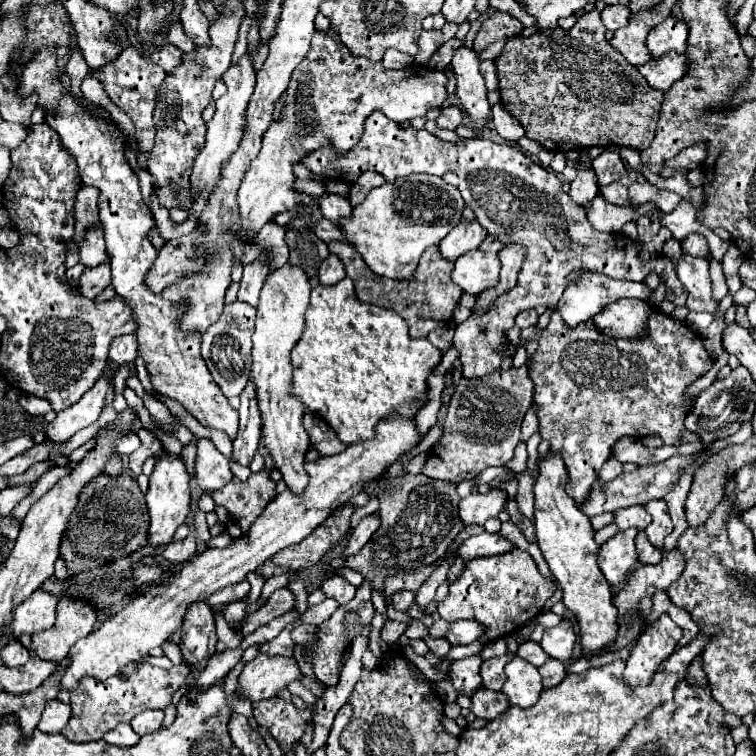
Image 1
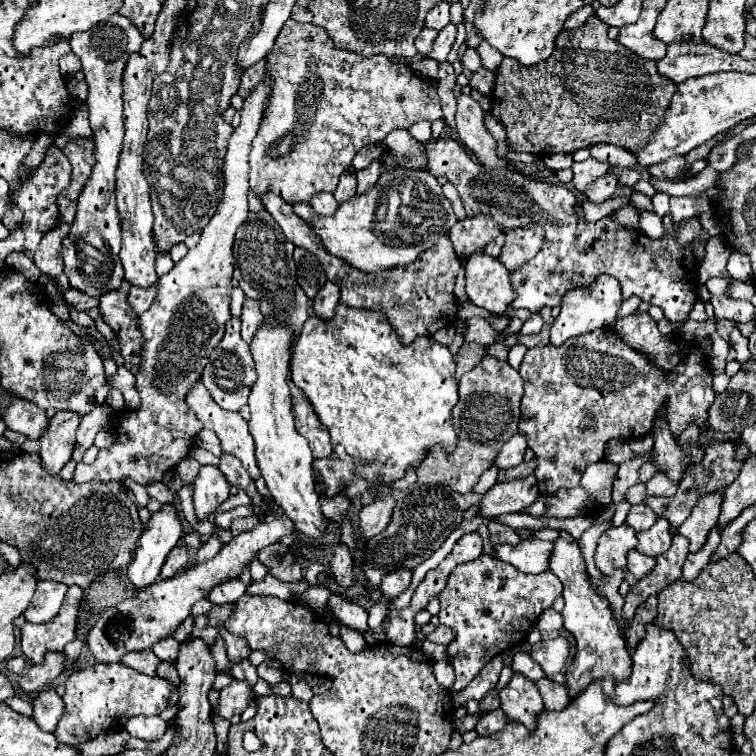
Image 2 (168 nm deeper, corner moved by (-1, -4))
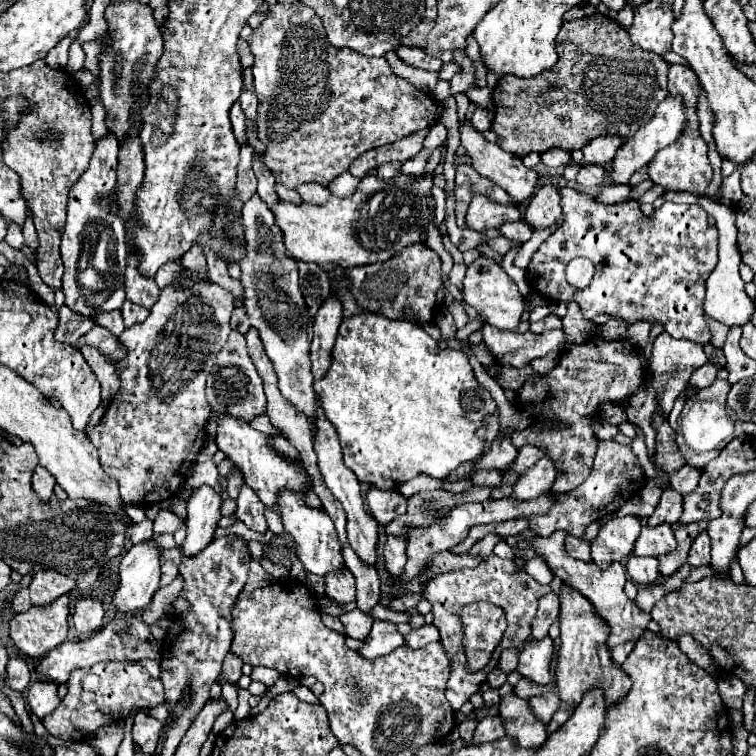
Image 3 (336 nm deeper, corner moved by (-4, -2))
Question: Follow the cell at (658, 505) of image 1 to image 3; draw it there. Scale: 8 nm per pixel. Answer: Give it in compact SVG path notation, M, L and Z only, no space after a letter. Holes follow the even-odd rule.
M658 524L654 528L644 526L640 532L640 538L634 544L634 554L636 556L660 556L660 554L668 554L676 548L676 540L674 540L674 532L672 526L666 524Z

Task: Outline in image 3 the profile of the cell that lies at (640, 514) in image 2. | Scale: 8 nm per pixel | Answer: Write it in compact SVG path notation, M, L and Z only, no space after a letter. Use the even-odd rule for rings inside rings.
M668 486L664 488L654 514L648 518L648 526L658 526L662 522L676 524L680 514L682 514L682 494L678 494Z

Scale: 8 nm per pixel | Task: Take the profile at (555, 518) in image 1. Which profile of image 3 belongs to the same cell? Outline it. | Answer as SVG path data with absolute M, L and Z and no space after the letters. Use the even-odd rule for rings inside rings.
M562 586L560 592L560 602L562 602L562 610L560 610L560 660L558 660L558 672L556 672L556 686L558 686L558 696L562 698L562 706L558 708L558 712L554 714L554 718L548 722L548 734L558 730L558 726L562 726L574 712L574 708L580 704L584 692L588 692L590 688L602 688L604 696L606 696L606 704L616 704L620 702L632 682L630 678L624 674L624 670L614 664L614 660L610 658L610 646L608 646L608 634L610 628L606 624L604 618L598 616L598 612L594 612L594 608L590 606L590 600L582 594L578 594L578 590L574 590L572 586Z

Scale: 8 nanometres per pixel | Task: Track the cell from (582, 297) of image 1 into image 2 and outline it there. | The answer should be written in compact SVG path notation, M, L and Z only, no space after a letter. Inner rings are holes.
M601 276L591 290L577 288L567 292L567 296L563 296L563 302L561 302L561 314L555 318L555 324L551 328L551 344L561 346L565 340L573 336L581 336L597 328L611 328L615 324L615 314L621 302L623 298L619 292L619 282L611 276Z

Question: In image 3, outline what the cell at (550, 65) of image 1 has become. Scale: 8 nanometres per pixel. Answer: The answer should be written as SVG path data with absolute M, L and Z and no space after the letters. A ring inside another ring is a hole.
M592 14L588 18L582 18L582 20L574 20L574 22L564 22L562 28L560 28L560 34L556 38L556 50L558 50L558 62L550 68L550 70L544 70L542 74L534 76L534 78L518 78L518 76L502 76L492 92L492 102L494 102L494 122L492 122L492 130L500 136L500 144L506 152L514 154L514 156L526 156L530 152L546 152L550 148L562 148L562 150L580 150L582 146L586 146L586 142L590 142L590 138L598 138L598 134L618 134L620 138L632 138L632 134L638 132L640 126L644 126L652 116L654 116L654 110L656 106L668 96L668 62L654 54L654 52L646 52L642 50L640 46L634 46L628 38L628 32L612 18L608 16L602 16L602 14Z

